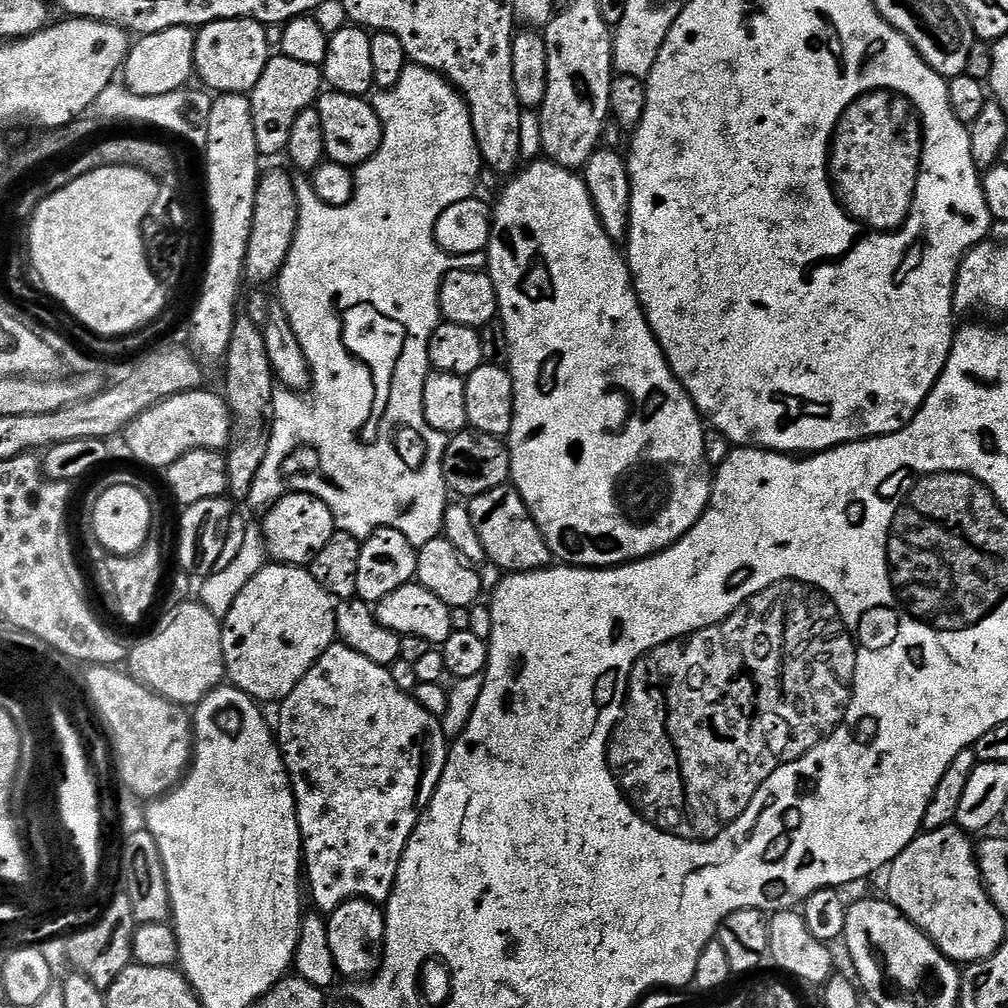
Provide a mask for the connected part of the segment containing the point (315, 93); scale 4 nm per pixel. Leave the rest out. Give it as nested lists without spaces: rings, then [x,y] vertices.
[[[276,54],[262,70],[262,76],[252,87],[252,121],[256,151],[261,157],[276,156],[285,151],[290,142],[290,130],[298,114],[315,105],[322,92],[322,72],[317,65],[295,61],[294,58]]]

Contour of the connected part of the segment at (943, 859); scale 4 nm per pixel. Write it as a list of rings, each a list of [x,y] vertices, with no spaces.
[[[947,826],[945,828],[936,829],[933,832],[921,831],[915,840],[909,842],[906,846],[906,850],[902,850],[902,854],[898,854],[895,860],[893,860],[886,869],[886,875],[888,875],[888,893],[886,893],[886,899],[888,903],[893,904],[896,909],[898,909],[911,924],[915,924],[921,932],[925,932],[926,935],[936,943],[936,947],[940,949],[940,953],[947,956],[948,959],[953,962],[961,962],[960,960],[964,960],[963,962],[984,960],[987,956],[995,954],[996,949],[1000,947],[1000,944],[1006,938],[1006,932],[1004,932],[1006,918],[994,907],[992,899],[989,898],[988,892],[984,889],[984,882],[980,878],[978,856],[974,851],[974,844],[972,848],[972,844],[968,840],[971,840],[969,833],[965,832],[964,829],[959,826]]]

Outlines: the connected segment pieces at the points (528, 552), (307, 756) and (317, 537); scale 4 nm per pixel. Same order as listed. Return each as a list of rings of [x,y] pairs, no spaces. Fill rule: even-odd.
[[[511,486],[491,488],[481,496],[471,497],[472,528],[484,552],[505,573],[535,572],[553,563],[552,551],[546,546],[538,526],[532,521],[524,499]]]
[[[336,642],[316,660],[315,666],[294,686],[294,690],[284,697],[280,708],[280,725],[275,725],[274,735],[280,745],[280,755],[288,768],[288,779],[292,782],[292,797],[296,799],[296,818],[300,827],[300,839],[304,841],[304,868],[306,869],[306,888],[312,891],[312,900],[324,911],[331,914],[340,904],[348,900],[367,900],[369,902],[384,902],[392,893],[392,885],[396,882],[396,867],[400,864],[400,855],[408,845],[412,829],[416,823],[412,820],[413,792],[419,789],[416,785],[416,762],[406,758],[410,754],[410,746],[414,742],[414,730],[424,726],[426,711],[418,706],[407,691],[403,692],[392,681],[392,676],[383,664],[370,662],[370,658],[362,658],[345,644]]]
[[[304,490],[289,491],[280,497],[263,514],[262,527],[263,547],[267,555],[278,564],[293,566],[307,565],[330,542],[337,531],[336,521],[332,519],[332,512],[320,498],[309,495]]]

